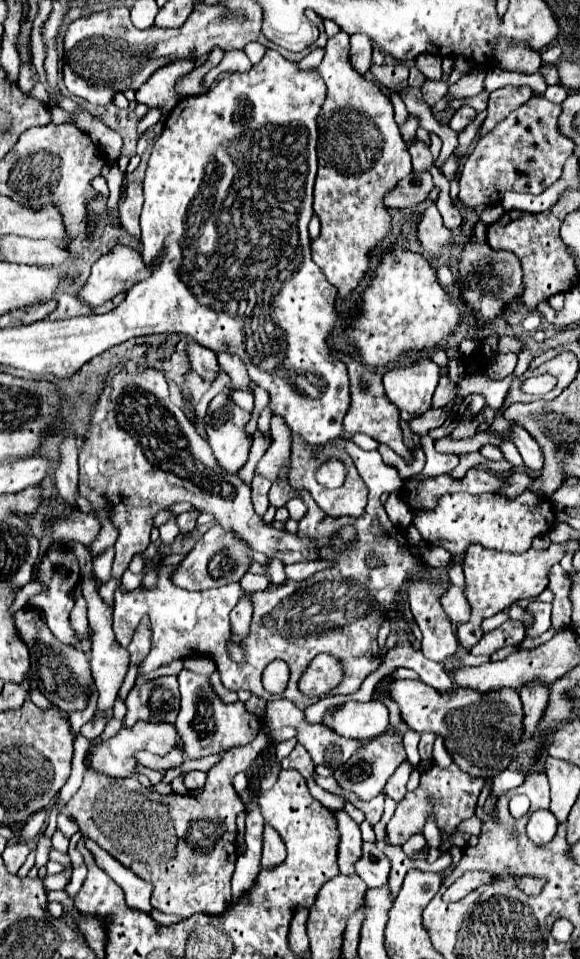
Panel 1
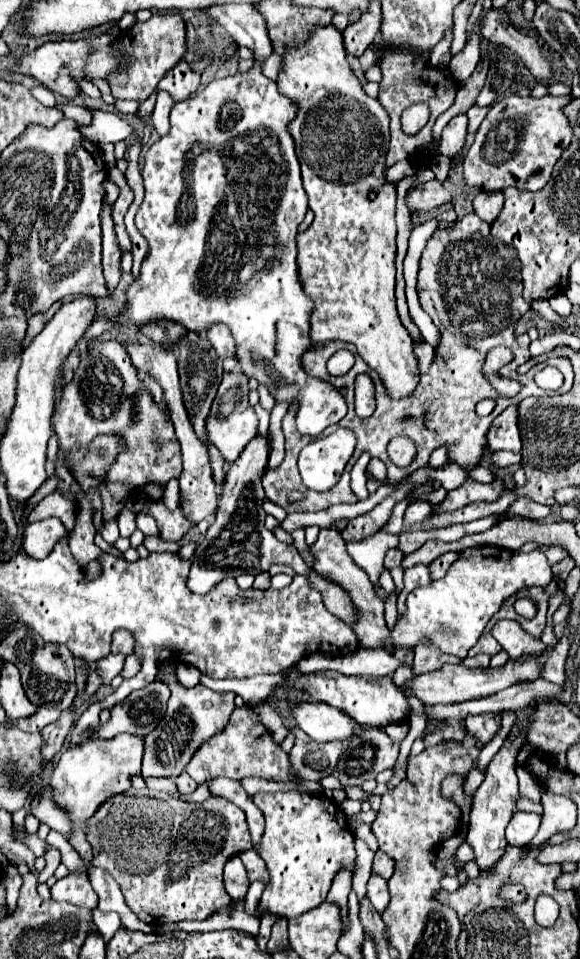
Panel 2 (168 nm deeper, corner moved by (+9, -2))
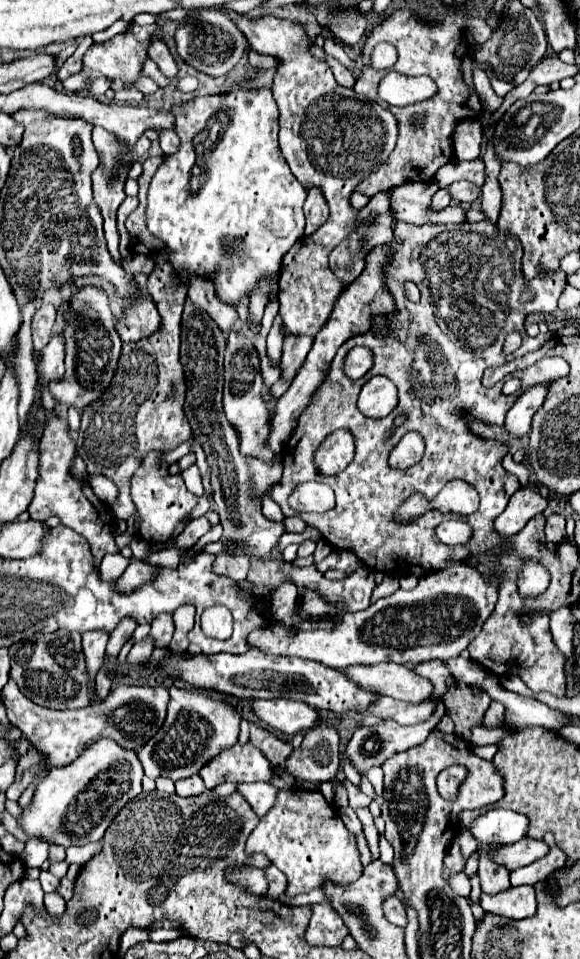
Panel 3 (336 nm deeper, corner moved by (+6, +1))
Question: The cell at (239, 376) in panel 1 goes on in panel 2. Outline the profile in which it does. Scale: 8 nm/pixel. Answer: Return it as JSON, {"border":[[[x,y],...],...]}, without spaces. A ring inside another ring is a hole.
{"border":[[[214,324],[208,328],[208,340],[212,348],[216,348],[216,354],[220,358],[232,358],[234,356],[234,340],[230,330],[224,324]]]}

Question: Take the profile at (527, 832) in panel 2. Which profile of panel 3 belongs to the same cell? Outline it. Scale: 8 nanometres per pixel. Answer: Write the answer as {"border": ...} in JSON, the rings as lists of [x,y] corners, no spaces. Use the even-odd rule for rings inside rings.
{"border":[[[491,809],[473,819],[469,831],[479,843],[509,845],[525,837],[527,817],[509,809]]]}

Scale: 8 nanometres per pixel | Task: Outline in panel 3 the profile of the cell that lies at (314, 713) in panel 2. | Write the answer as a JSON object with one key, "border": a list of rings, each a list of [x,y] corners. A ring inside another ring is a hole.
{"border":[[[253,699],[249,711],[269,729],[295,735],[315,727],[321,719],[313,707],[293,699]]]}

